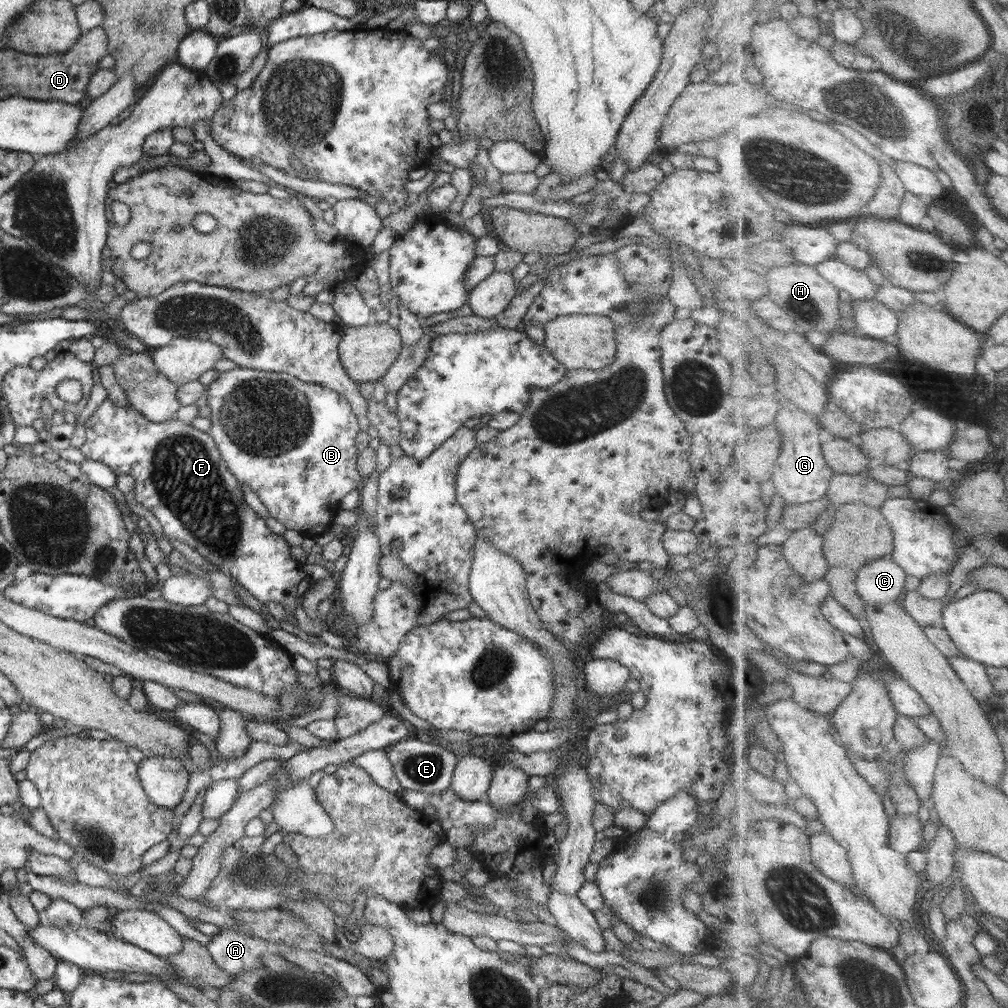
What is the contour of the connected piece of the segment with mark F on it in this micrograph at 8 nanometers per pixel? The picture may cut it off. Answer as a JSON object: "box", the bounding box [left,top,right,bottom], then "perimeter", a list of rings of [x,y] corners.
{"box":[79,399,312,613],"perimeter":[[[110,399],[104,400],[94,414],[84,422],[86,442],[79,448],[86,459],[102,462],[114,474],[126,474],[135,480],[132,495],[136,502],[152,511],[162,526],[162,532],[169,541],[179,540],[197,550],[203,558],[216,565],[224,574],[237,580],[257,598],[264,602],[277,602],[288,613],[294,613],[312,582],[304,572],[302,564],[292,557],[291,546],[274,534],[265,520],[243,499],[241,482],[230,473],[215,441],[206,433],[184,424],[178,419],[164,423],[152,423],[144,414],[136,411],[132,404],[120,407]]]}

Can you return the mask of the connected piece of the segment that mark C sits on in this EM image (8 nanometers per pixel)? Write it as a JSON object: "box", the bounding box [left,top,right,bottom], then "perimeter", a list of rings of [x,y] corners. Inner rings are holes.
{"box":[857,557,908,603],"perimeter":[[[894,557],[874,560],[859,571],[857,580],[859,593],[872,603],[888,603],[900,600],[906,592],[908,571]]]}

